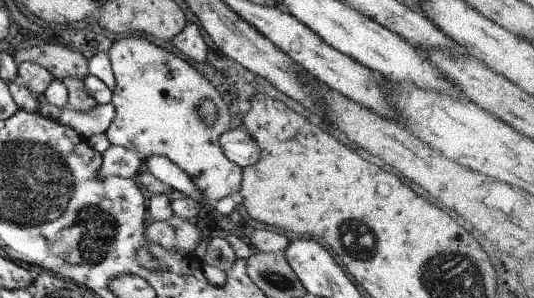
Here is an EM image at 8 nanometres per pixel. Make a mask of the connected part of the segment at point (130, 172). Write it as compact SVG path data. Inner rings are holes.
M110 145L100 154L100 159L98 179L105 179L108 176L134 179L143 168L142 158L135 151L120 146Z

